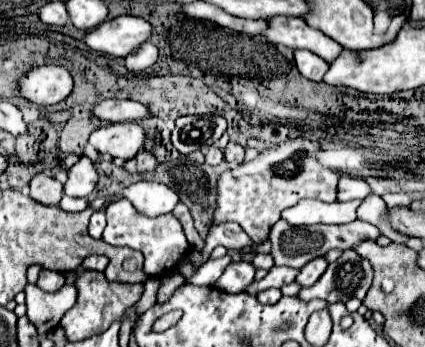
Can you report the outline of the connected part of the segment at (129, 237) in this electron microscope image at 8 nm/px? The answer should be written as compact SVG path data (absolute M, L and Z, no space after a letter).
M126 198L110 202L104 212L106 212L106 218L108 218L108 224L106 224L106 230L102 234L102 240L108 242L108 244L114 244L114 246L128 246L128 248L140 250L144 254L144 274L148 278L164 276L166 272L176 268L176 264L180 262L180 258L184 254L188 254L190 244L184 236L184 228L172 212L150 218L150 216L140 214L132 206L132 202L126 200Z

